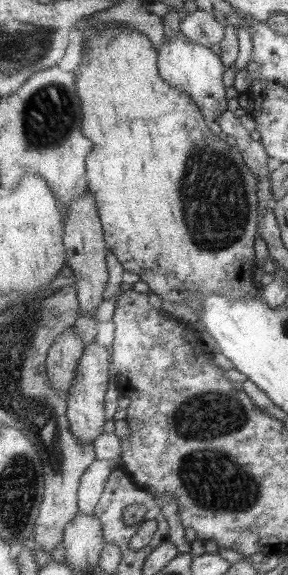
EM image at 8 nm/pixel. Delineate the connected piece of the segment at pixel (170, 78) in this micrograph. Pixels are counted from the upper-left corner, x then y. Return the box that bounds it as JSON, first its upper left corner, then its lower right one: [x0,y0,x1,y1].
[156,32,227,122]

